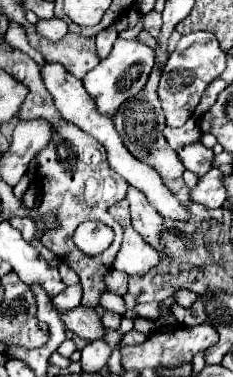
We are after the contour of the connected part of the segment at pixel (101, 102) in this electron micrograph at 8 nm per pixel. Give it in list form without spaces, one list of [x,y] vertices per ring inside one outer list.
[[[117,38],[115,46],[111,50],[111,54],[99,62],[85,78],[83,78],[83,86],[85,90],[91,94],[91,98],[97,102],[97,110],[101,110],[103,114],[113,116],[115,110],[131,96],[135,96],[147,82],[149,72],[153,68],[153,50],[139,42],[137,38],[125,40],[125,38]]]

